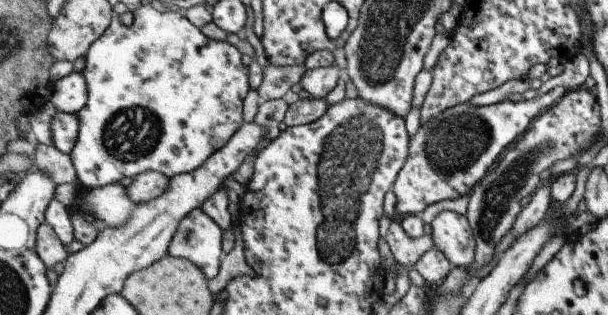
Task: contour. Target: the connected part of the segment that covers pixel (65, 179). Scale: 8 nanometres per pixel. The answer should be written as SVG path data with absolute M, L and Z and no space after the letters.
M37 143L34 156L34 166L44 175L48 175L55 186L72 183L77 179L68 154L63 154L53 146Z

